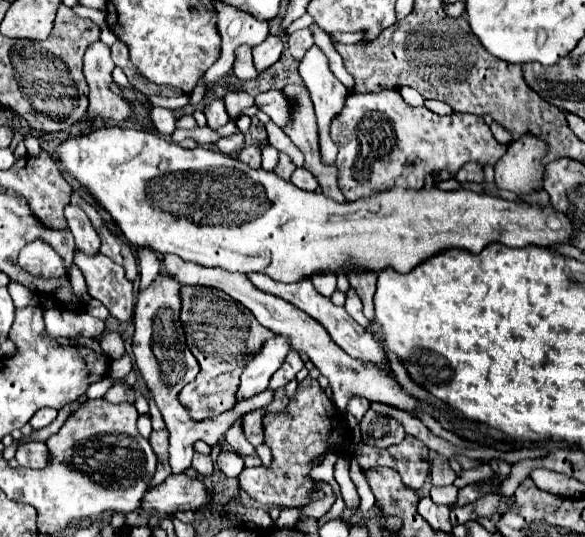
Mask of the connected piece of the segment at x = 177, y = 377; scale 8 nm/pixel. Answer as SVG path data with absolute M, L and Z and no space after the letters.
M159 272L157 278L137 294L137 304L135 304L135 336L133 336L133 354L137 362L137 372L145 380L147 390L153 394L155 406L159 408L165 426L171 434L169 438L169 464L173 474L181 474L191 466L191 458L195 454L193 444L197 440L203 442L217 442L227 428L235 420L235 412L227 410L221 414L221 418L211 420L211 422L195 422L189 418L187 410L179 404L177 394L179 390L195 380L199 374L199 362L191 354L185 342L185 332L183 324L179 320L181 312L181 298L179 298L179 282L171 280L165 272Z

